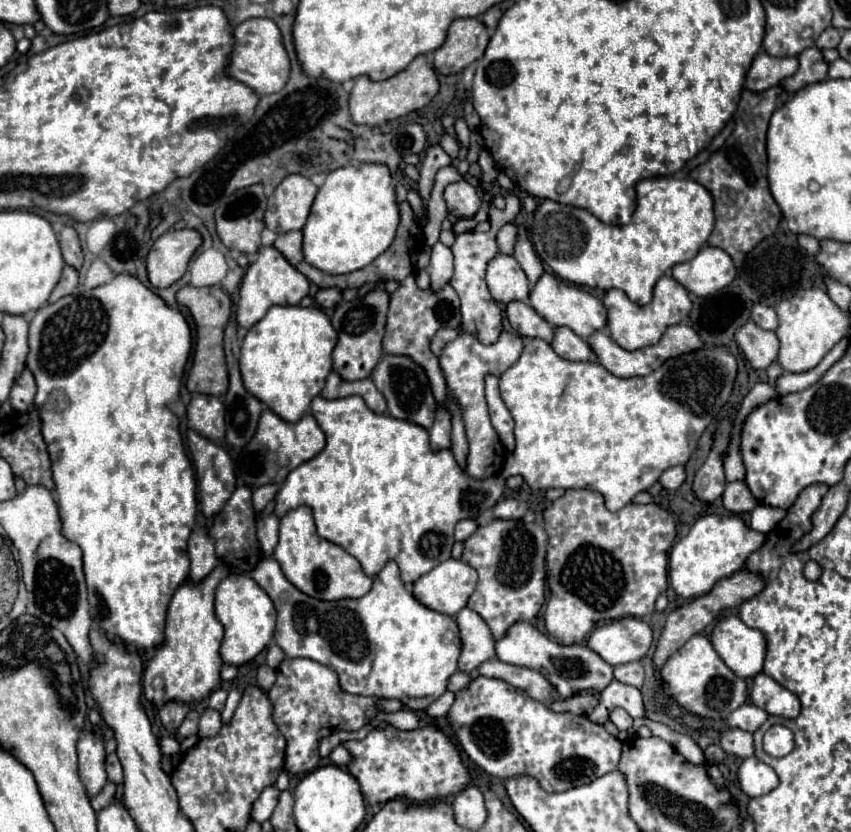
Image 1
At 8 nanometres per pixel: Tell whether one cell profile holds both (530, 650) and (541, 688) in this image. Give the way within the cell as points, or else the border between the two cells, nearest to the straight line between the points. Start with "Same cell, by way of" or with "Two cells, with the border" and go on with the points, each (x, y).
Two cells, with the border (495, 657), (498, 657), (502, 662), (540, 672), (557, 690), (558, 698)

